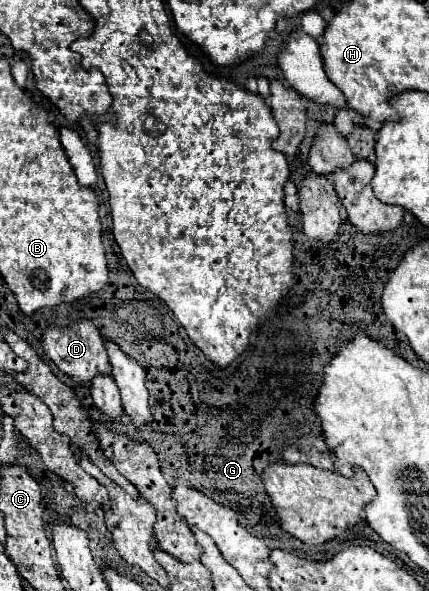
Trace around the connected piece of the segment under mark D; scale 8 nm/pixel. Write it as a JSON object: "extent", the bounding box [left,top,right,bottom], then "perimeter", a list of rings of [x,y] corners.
{"extent":[41,318,111,384],"perimeter":[[[87,318],[79,320],[75,326],[43,328],[41,342],[43,342],[43,352],[47,354],[47,358],[51,358],[61,372],[69,374],[73,380],[77,380],[81,384],[89,384],[93,380],[93,376],[97,376],[97,374],[111,374],[111,364],[109,364],[109,358],[107,358],[107,352],[103,346],[101,332]]]}

